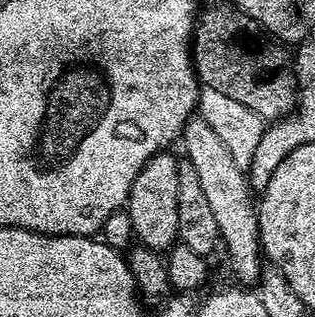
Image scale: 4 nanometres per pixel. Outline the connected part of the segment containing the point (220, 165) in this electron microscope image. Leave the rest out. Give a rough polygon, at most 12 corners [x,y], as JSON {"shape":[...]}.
{"shape":[[199,117],[181,130],[238,284],[261,278],[246,172]]}

